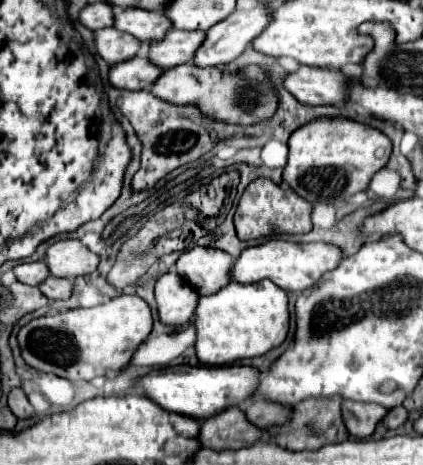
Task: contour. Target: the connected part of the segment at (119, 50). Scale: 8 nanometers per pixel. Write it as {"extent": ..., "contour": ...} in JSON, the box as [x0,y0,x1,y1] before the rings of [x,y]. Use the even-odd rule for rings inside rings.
{"extent":[95,27,139,65],"contour":[[[115,27],[109,29],[97,29],[95,33],[95,51],[97,55],[107,61],[109,65],[121,63],[139,51],[139,41],[133,39],[129,33],[121,33]]]}

